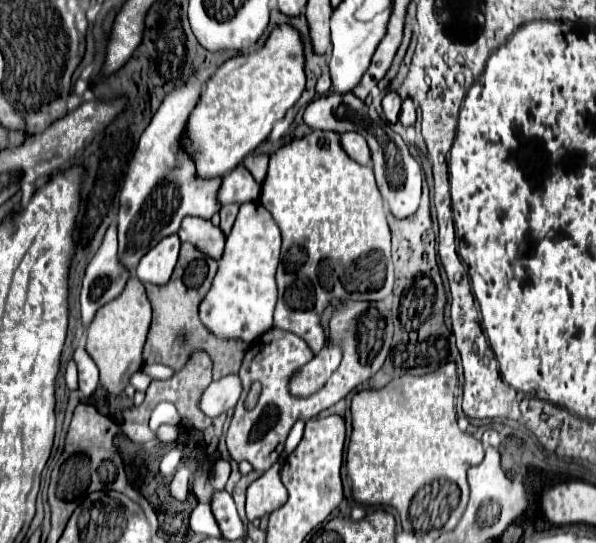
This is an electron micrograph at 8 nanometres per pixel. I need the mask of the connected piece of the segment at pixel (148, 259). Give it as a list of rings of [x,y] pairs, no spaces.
[[[170,235],[162,239],[156,247],[152,247],[138,263],[136,267],[136,277],[142,283],[152,283],[152,285],[162,285],[168,283],[172,269],[178,259],[178,249],[180,249],[180,239],[178,235]]]

